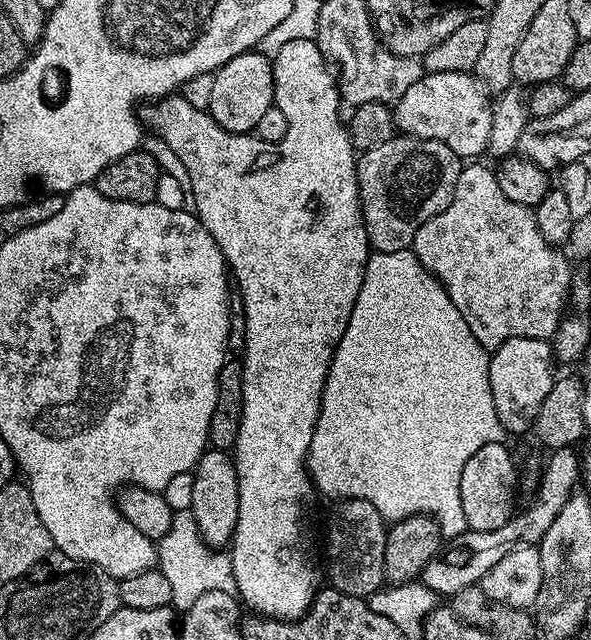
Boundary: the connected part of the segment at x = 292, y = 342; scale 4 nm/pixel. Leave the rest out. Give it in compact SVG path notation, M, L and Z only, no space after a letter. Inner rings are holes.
M308 37L307 39L291 39L291 43L283 43L283 47L279 47L279 51L272 54L271 60L273 62L273 99L276 109L283 111L286 124L285 134L281 141L260 141L256 135L246 135L244 133L232 133L231 131L227 131L223 127L219 127L215 123L215 119L211 114L202 108L201 105L192 105L184 95L166 95L160 99L154 100L152 104L150 104L153 106L146 111L145 117L143 113L143 121L148 128L149 125L153 128L150 130L152 130L156 136L161 137L163 143L167 143L167 147L171 147L171 151L175 151L175 155L179 155L179 159L183 162L183 167L187 167L187 175L191 179L191 191L193 192L193 199L191 202L192 208L203 223L203 227L207 227L211 239L215 239L215 243L221 249L222 255L225 256L228 272L231 274L236 288L240 289L241 294L243 295L243 307L245 308L245 352L243 354L243 364L241 366L241 370L243 371L243 411L241 412L241 422L239 423L239 435L235 439L235 443L231 450L233 466L235 467L237 478L239 479L239 519L237 520L237 530L234 531L231 542L231 560L233 562L235 583L237 584L236 596L243 602L246 610L253 609L249 611L266 619L272 619L275 621L296 621L298 617L305 616L306 611L308 611L310 605L313 604L313 598L316 597L319 592L319 584L317 585L317 565L313 562L312 555L309 554L309 505L305 502L309 496L314 496L315 493L315 486L310 478L307 468L309 448L311 447L311 439L315 435L317 416L321 410L321 396L325 390L324 377L329 373L329 365L333 361L333 353L337 349L339 339L343 339L343 331L347 331L347 323L351 319L351 311L355 311L355 299L359 299L359 287L363 287L363 275L365 274L365 268L367 267L367 259L371 252L371 246L369 243L369 236L367 235L367 231L365 230L365 226L361 219L361 196L359 195L359 187L357 186L358 154L355 152L351 139L349 138L349 130L346 122L343 120L343 113L341 117L341 100L343 100L343 94L341 90L337 88L336 76L331 72L330 66L325 64L325 60L319 51L316 40L311 37Z

